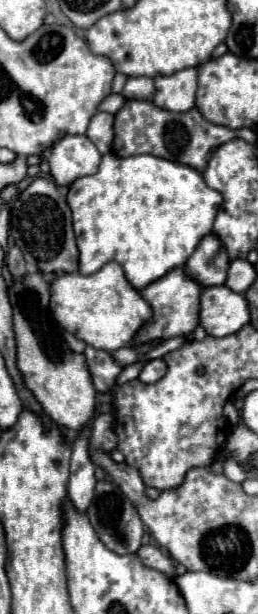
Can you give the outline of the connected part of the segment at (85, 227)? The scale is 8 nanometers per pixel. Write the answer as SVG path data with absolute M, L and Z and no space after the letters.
M103 155L99 171L95 175L79 177L67 193L67 203L73 213L73 227L79 247L81 275L91 275L97 269L101 269L107 261L117 261L123 265L125 275L135 289L147 287L171 269L183 267L187 263L201 237L213 229L213 219L221 201L221 193L209 189L201 173L189 165L167 161L155 155Z

